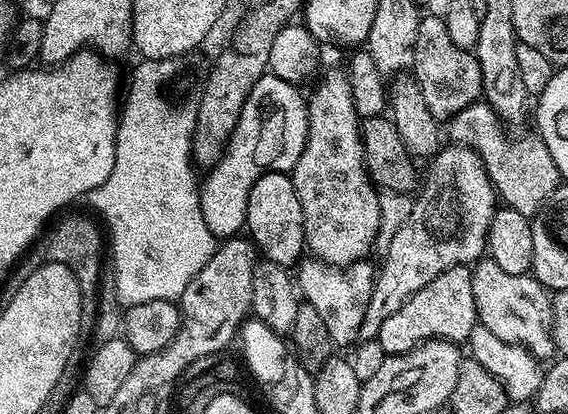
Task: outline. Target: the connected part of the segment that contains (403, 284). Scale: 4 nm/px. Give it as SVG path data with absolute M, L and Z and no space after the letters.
M447 145L430 160L429 167L431 172L425 175L414 196L412 215L393 236L392 244L382 258L383 267L381 263L378 268L373 293L369 297L369 309L365 309L365 321L361 321L360 340L378 340L385 317L397 313L397 309L401 309L401 305L405 305L405 301L417 293L417 289L425 289L425 285L429 285L433 277L445 273L445 269L474 264L487 250L487 234L497 210L497 196L479 154L471 147Z

